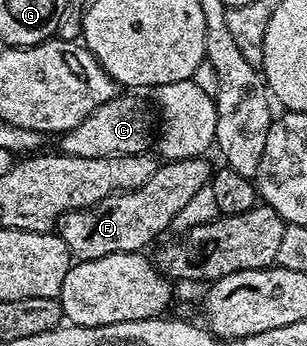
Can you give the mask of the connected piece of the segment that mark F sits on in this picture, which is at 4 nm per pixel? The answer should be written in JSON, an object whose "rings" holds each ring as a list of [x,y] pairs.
{"rings":[[[207,159],[170,160],[142,186],[132,192],[115,192],[89,208],[67,212],[60,220],[58,234],[77,261],[102,258],[106,254],[144,252],[155,236],[168,232],[182,206],[203,187],[210,184],[214,171]]]}

